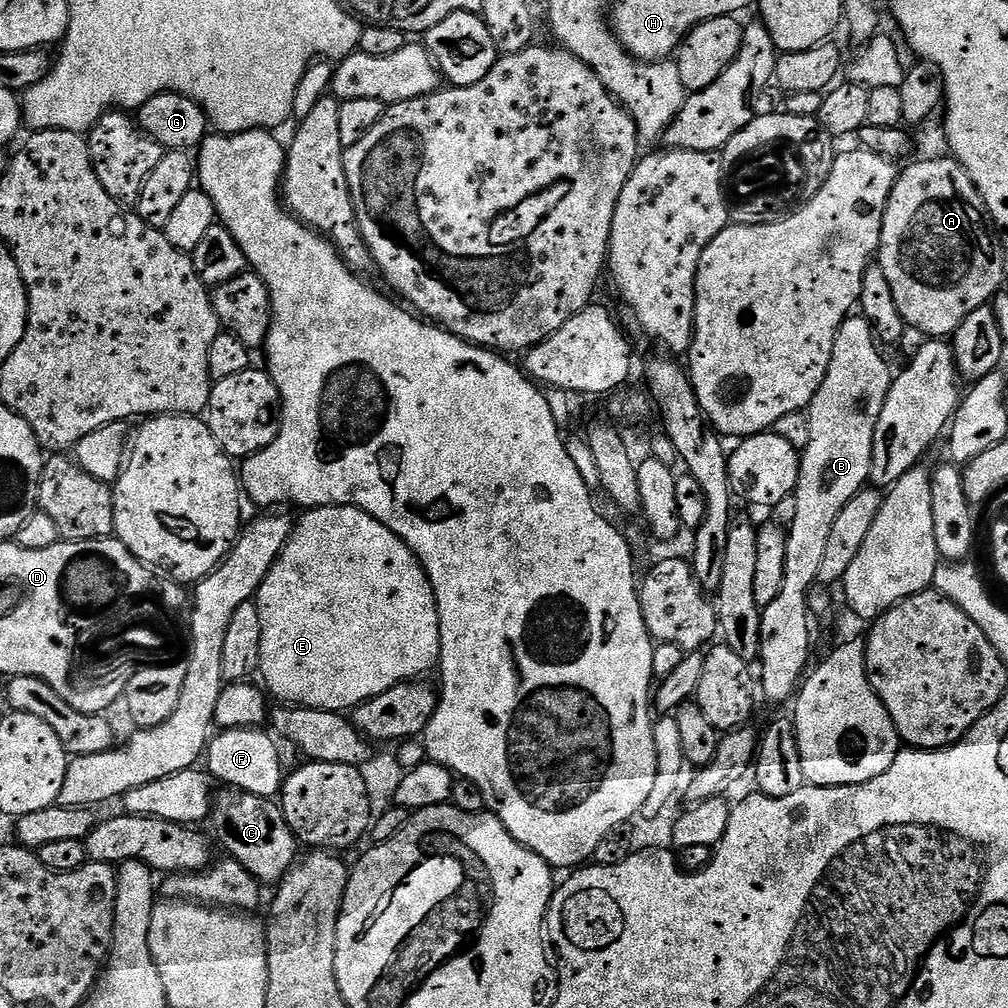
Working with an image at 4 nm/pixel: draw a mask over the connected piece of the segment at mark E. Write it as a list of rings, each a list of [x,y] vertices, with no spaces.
[[[313,508],[305,511],[301,520],[295,521],[292,536],[280,551],[280,557],[274,562],[270,574],[260,583],[254,597],[258,606],[258,618],[262,618],[262,654],[260,655],[259,675],[264,676],[263,687],[280,702],[288,706],[305,708],[321,708],[327,712],[343,713],[355,709],[356,705],[374,699],[378,694],[390,690],[396,684],[423,677],[437,667],[440,658],[440,627],[438,626],[438,610],[434,590],[420,565],[420,559],[408,549],[408,544],[401,536],[396,536],[385,524],[378,522],[368,512],[360,508]]]

